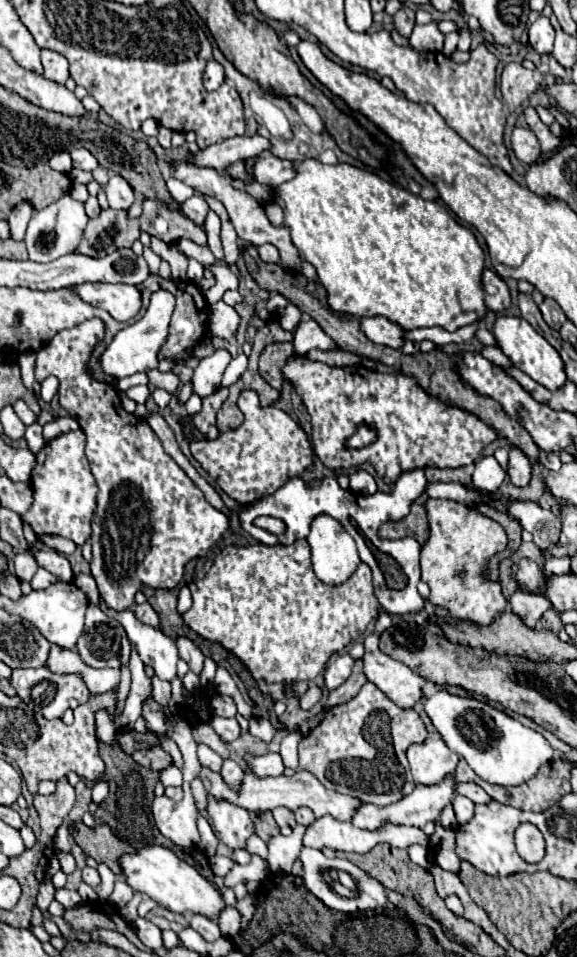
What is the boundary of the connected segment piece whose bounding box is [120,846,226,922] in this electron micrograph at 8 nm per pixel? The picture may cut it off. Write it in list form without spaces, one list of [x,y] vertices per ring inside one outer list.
[[[144,846],[136,854],[124,854],[120,858],[126,882],[140,894],[150,896],[156,904],[168,908],[176,914],[202,914],[212,922],[218,922],[220,912],[226,908],[222,892],[210,884],[196,868],[180,860],[172,850],[162,846]]]

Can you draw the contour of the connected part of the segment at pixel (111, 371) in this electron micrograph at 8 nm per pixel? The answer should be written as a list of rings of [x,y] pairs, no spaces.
[[[158,290],[150,296],[150,306],[146,314],[134,322],[132,326],[120,330],[114,340],[106,346],[104,354],[100,356],[100,368],[104,374],[112,378],[126,378],[136,372],[146,372],[158,366],[158,350],[168,336],[169,323],[175,307],[175,297],[168,290]]]

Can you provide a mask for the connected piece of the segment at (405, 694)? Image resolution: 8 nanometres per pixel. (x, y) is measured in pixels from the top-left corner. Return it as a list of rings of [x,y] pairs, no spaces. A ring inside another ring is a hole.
[[[373,633],[364,640],[364,674],[400,708],[412,708],[422,698],[424,678],[414,674],[402,662],[380,652],[379,635]]]

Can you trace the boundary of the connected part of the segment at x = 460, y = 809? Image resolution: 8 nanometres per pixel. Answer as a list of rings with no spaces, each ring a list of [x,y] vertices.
[[[456,796],[452,801],[452,806],[458,825],[467,823],[474,816],[475,804],[466,796]]]

